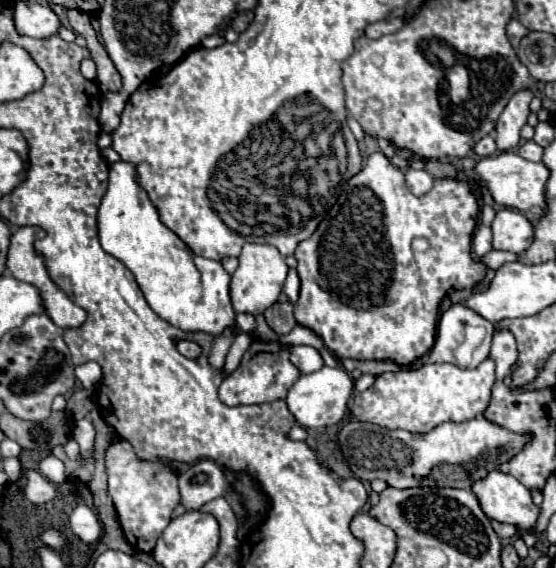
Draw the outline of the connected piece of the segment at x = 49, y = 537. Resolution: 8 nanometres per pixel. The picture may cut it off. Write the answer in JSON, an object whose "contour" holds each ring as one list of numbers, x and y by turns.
{"contour":[[46,530,42,534,42,540,46,546,52,546,54,550,64,550,64,536,58,532,58,530]]}

